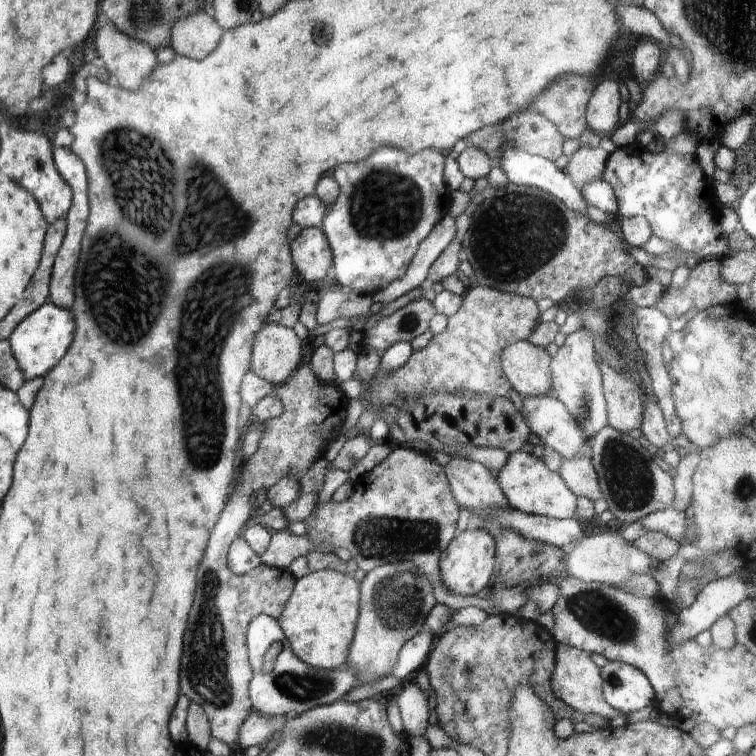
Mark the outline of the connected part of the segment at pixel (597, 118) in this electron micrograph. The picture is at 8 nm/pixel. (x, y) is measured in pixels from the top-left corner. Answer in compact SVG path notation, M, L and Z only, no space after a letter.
M604 80L595 86L589 98L586 118L588 128L599 135L609 134L620 125L618 110L620 108L619 83Z

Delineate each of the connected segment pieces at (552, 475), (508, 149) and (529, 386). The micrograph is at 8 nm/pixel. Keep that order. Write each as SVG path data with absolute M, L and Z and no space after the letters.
M522 450L514 451L508 455L506 464L495 475L500 488L515 510L551 519L572 519L577 516L577 496L556 471L550 470L544 461L535 455Z
M506 145L501 152L500 167L506 173L510 183L536 187L550 193L554 198L562 201L570 210L586 214L587 202L581 190L573 183L571 176L565 170L560 170L554 162L544 157L519 151L514 145Z
M528 340L513 342L503 350L501 367L522 398L548 395L552 386L551 357L544 347Z

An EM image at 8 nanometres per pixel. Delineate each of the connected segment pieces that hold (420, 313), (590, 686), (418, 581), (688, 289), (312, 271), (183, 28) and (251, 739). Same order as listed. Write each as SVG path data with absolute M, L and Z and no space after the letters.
M416 298L392 315L382 316L373 329L363 332L362 350L369 344L382 354L393 344L410 342L429 329L435 314L432 301Z
M557 645L555 667L551 678L553 693L571 706L575 712L582 714L600 714L602 718L612 719L620 714L624 714L612 708L602 694L602 677L600 667L590 658L590 654L579 648L568 645Z
M410 561L384 562L359 583L359 615L346 665L357 670L361 684L388 676L405 642L425 629L425 620L437 603L433 586Z
M710 259L700 261L695 268L690 271L686 282L677 289L676 287L666 288L662 296L658 299L655 307L662 311L669 320L684 316L690 308L694 310L704 310L717 304L737 304L736 285L726 282L720 274L721 260Z
M304 227L289 247L293 264L305 281L326 278L333 254L322 228Z
M200 8L172 25L170 47L178 56L202 60L218 46L223 31L215 18Z
M252 710L239 730L239 751L242 753L244 749L256 746L256 744L265 746L283 727L283 724L284 720L280 724L272 716L269 717L268 715L258 713L256 710Z

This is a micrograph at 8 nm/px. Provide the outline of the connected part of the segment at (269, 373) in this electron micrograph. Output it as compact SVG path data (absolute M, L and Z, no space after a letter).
M265 323L256 333L251 368L260 378L274 386L284 384L302 358L302 341L294 329Z

